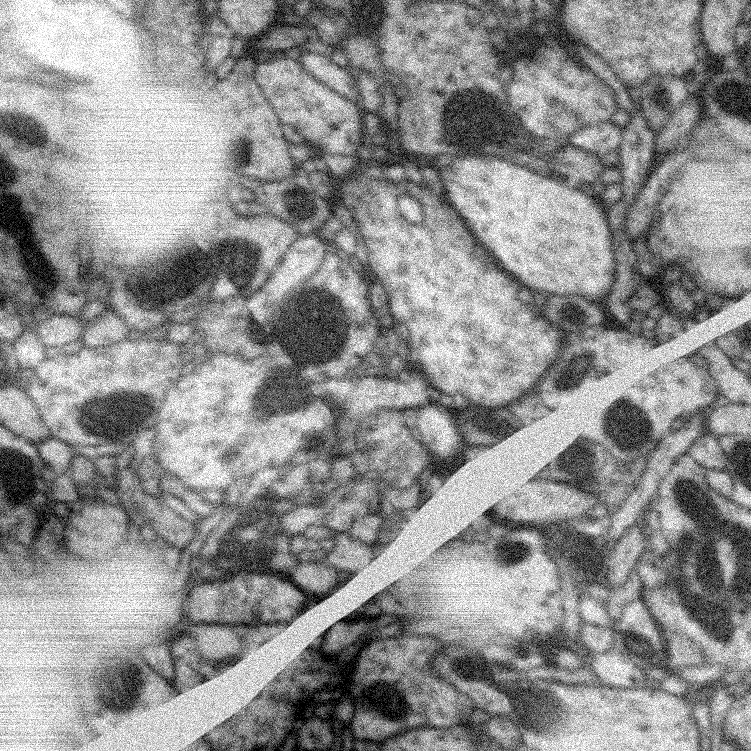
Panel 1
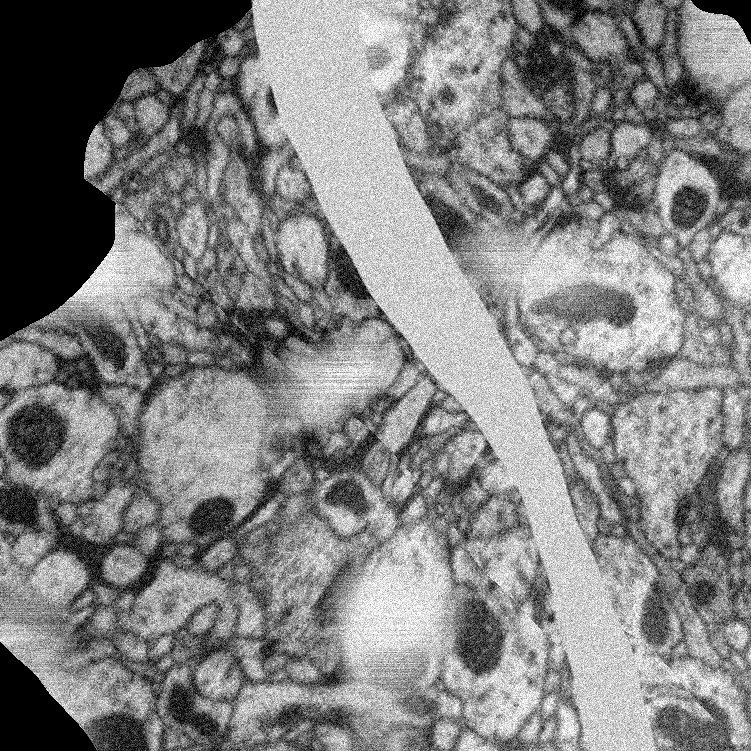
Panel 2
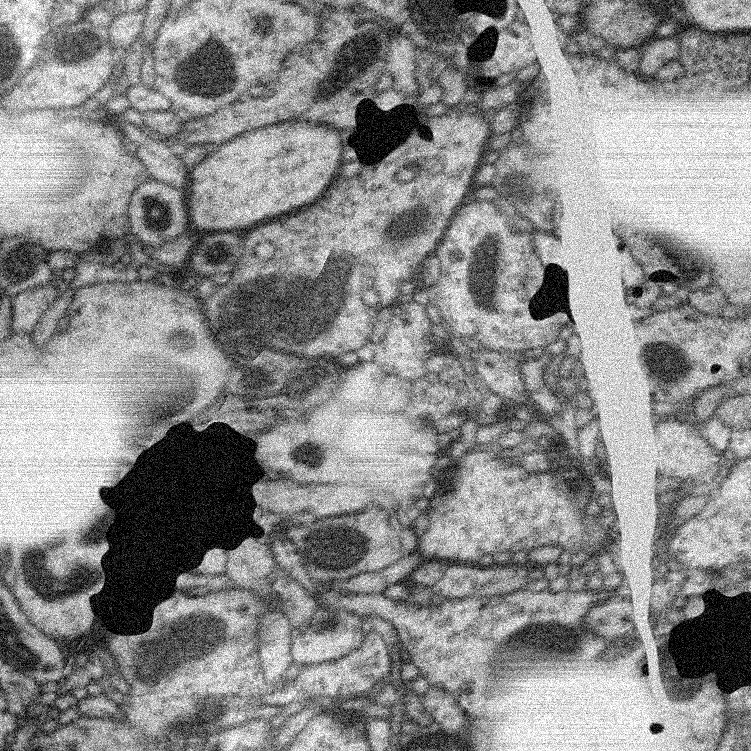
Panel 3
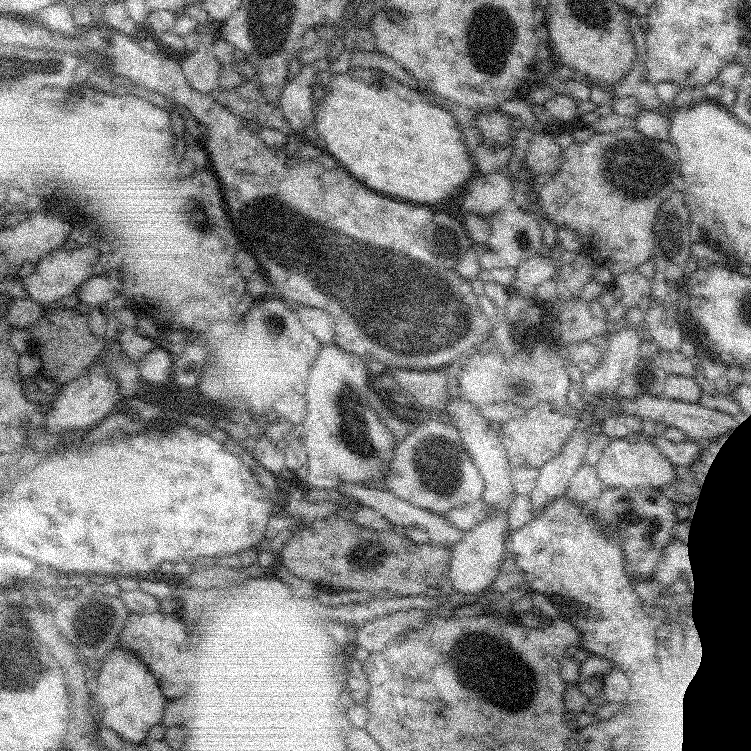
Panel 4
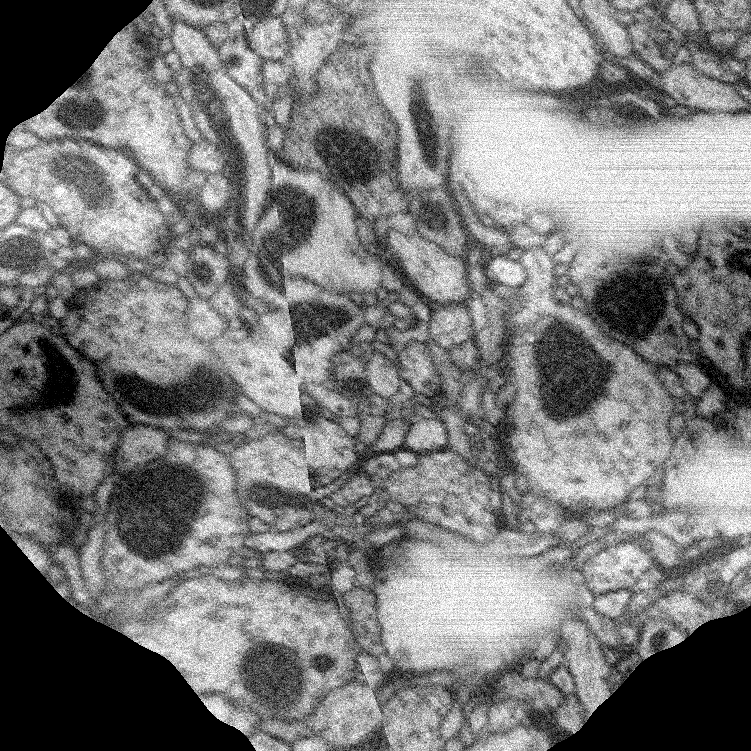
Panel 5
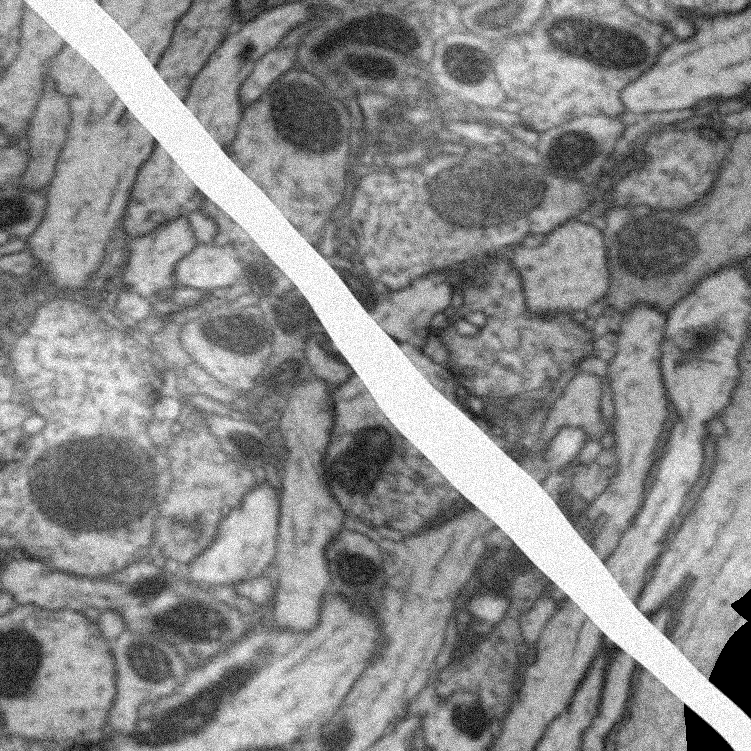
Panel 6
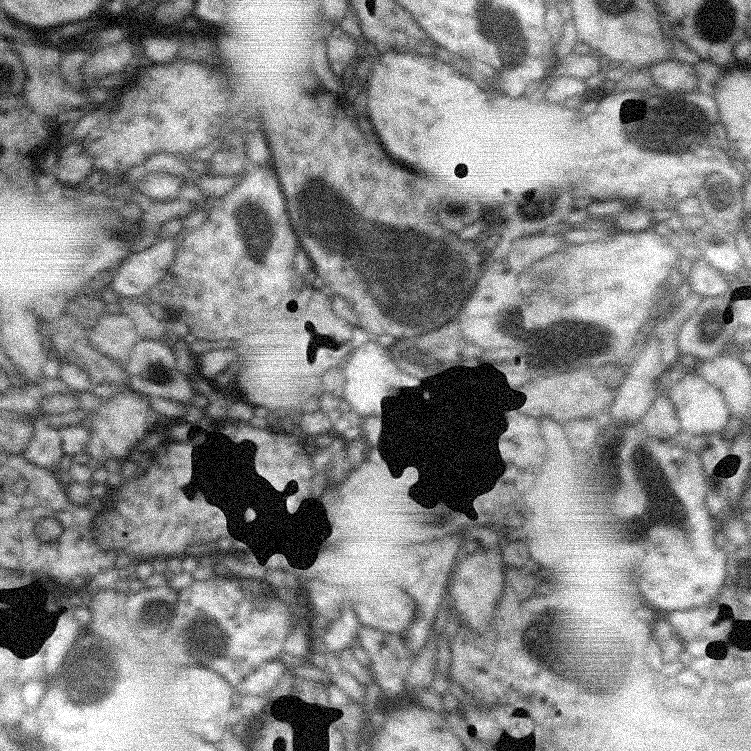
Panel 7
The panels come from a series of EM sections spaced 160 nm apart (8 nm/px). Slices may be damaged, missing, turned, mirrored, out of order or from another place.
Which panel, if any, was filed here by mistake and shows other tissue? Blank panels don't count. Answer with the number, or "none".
6

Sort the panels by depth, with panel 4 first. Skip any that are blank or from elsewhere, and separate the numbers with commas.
4, 7, 3, 1, 5, 2

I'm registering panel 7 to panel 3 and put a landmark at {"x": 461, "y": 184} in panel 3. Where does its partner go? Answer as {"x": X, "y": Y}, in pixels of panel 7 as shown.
{"x": 291, "y": 162}

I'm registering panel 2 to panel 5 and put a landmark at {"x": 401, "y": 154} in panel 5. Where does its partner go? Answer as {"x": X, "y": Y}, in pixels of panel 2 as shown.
{"x": 342, "y": 517}

